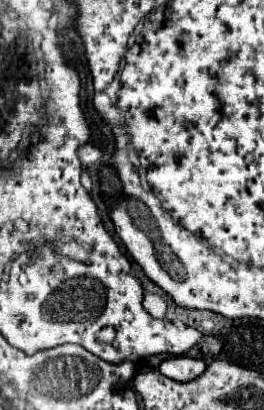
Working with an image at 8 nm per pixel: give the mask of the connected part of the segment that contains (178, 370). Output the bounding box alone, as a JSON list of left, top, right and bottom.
[159,356,205,382]

